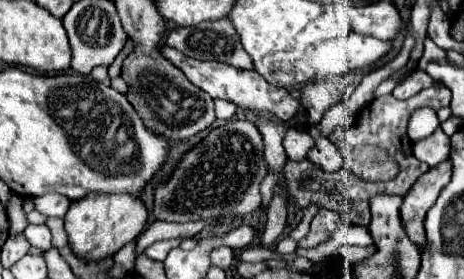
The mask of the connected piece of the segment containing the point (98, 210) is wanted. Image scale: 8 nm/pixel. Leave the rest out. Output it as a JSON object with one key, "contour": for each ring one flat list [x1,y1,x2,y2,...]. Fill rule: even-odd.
{"contour":[[87,195,75,203,71,203,67,215,65,215,65,231,69,235,69,245,75,257,83,259,83,261,101,261,107,257,113,257,123,245,127,245,129,241,135,241,147,223,147,211,141,199,133,199,131,195]]}

